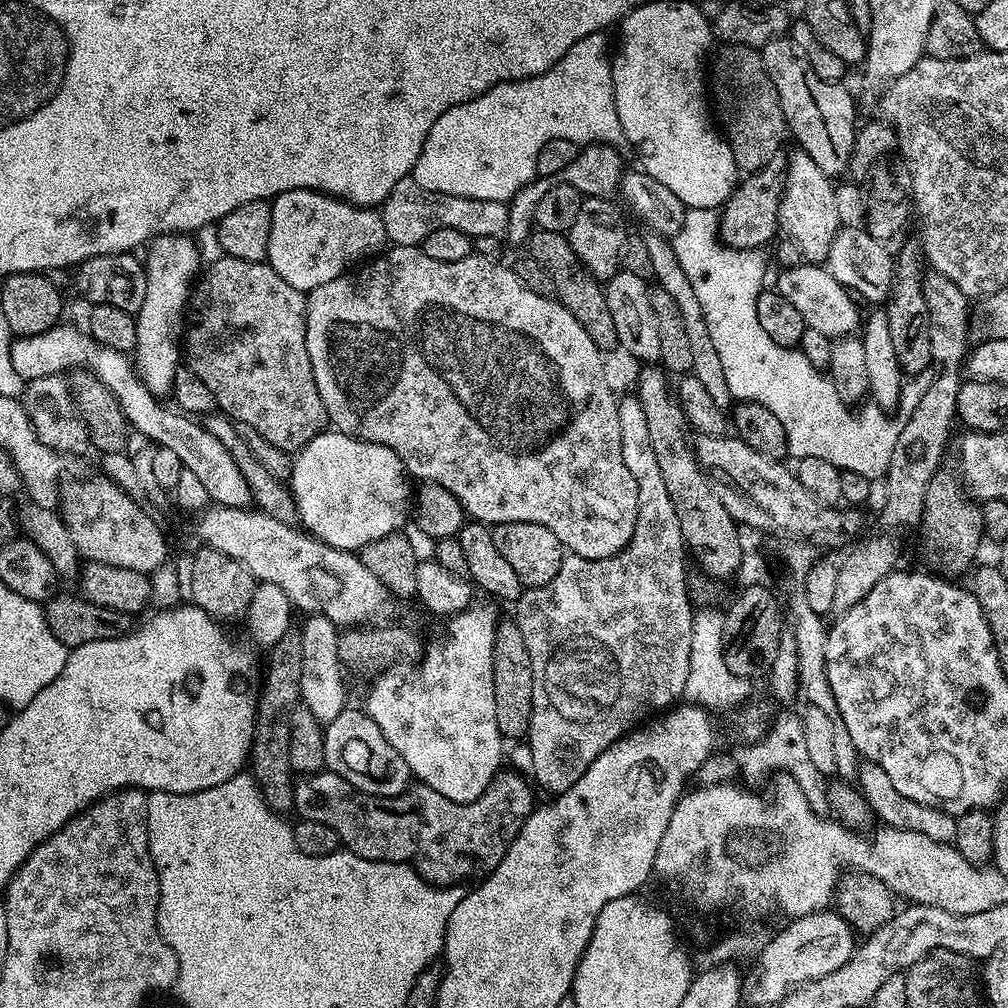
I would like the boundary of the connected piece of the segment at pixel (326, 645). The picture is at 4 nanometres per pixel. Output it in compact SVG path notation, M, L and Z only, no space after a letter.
M311 613L304 618L304 624L300 626L301 642L302 642L302 679L301 684L301 703L303 707L312 712L314 718L327 726L342 712L344 707L347 707L346 686L344 684L343 665L340 663L340 655L338 654L338 638L339 627L330 622L328 618L320 613Z

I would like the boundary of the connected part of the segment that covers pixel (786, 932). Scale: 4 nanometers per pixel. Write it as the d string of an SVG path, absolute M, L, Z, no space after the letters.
M831 911L811 912L789 919L787 923L780 933L776 932L771 937L755 961L757 964L752 972L752 981L748 980L746 984L747 1003L771 1006L789 996L795 988L841 968L858 947L854 929L839 914Z

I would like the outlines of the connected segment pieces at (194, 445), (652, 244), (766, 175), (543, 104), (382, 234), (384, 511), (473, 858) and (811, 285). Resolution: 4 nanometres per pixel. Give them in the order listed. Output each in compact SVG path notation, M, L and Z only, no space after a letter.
M61 322L42 334L15 337L10 350L14 370L27 382L87 369L114 394L131 431L141 432L146 439L154 440L154 444L159 447L174 450L174 454L182 458L185 469L197 475L202 486L206 486L209 501L215 502L221 508L249 507L253 503L250 486L231 457L230 450L226 450L226 446L222 446L222 442L218 442L218 438L214 438L214 434L210 434L210 430L203 423L175 407L167 408L164 402L153 396L152 391L144 385L144 379L135 363L125 353L101 348L91 334L83 327L80 328Z
M649 231L643 239L647 252L650 254L650 266L652 276L656 280L655 283L662 290L666 290L666 294L670 294L670 298L674 298L674 303L682 314L682 326L686 326L686 335L690 341L690 351L694 358L691 375L696 376L698 382L702 382L702 386L706 386L710 398L714 398L714 402L718 402L720 408L731 409L734 401L730 394L730 386L726 386L726 374L722 370L722 361L718 358L718 349L715 348L714 342L710 338L710 330L706 326L702 306L694 294L694 286L690 286L690 278L686 278L686 270L682 270L681 264L678 263L678 254L674 254L671 239L660 236L654 231Z
M777 158L766 162L766 166L758 172L747 173L737 183L730 198L722 205L720 217L720 239L729 248L745 250L760 250L778 236L780 219L780 199L784 193L784 178L786 164L783 159Z
M604 32L590 34L586 38L574 42L574 46L570 46L570 50L566 52L562 59L542 75L529 76L527 80L509 80L502 84L495 84L493 88L486 90L478 98L474 98L470 102L456 104L450 110L446 110L446 114L442 114L442 118L438 118L438 122L434 122L434 126L430 126L430 134L426 134L426 146L422 146L422 154L416 165L412 167L410 178L414 182L418 182L418 186L422 190L441 192L442 194L461 196L462 198L482 198L483 200L503 200L507 202L512 199L516 192L524 192L531 180L535 181L537 179L536 159L538 158L538 150L542 150L542 146L546 146L546 142L550 142L554 138L566 138L570 142L581 146L590 144L623 145L625 143L624 131L622 130L622 122L618 122L618 106L614 106L612 56L610 55L610 48L608 52L606 37L607 35Z
M309 188L286 190L271 201L271 206L266 263L285 282L290 282L294 290L305 294L367 261L373 254L379 253L388 240L384 217L379 211L350 204L336 196L327 196L325 192Z
M325 430L318 433L305 448L295 453L292 461L292 475L290 477L290 489L293 500L296 503L296 515L303 531L307 532L309 536L315 536L317 540L326 542L332 548L341 548L347 552L356 552L362 546L366 546L366 542L374 542L377 538L386 538L386 534L401 531L404 525L409 523L410 492L408 496L408 483L410 483L408 471L404 469L404 464L398 458L398 454L394 454L394 450L390 450L390 446L359 440L353 436L348 436L344 432L335 430Z
M321 770L304 774L295 781L293 790L294 812L299 819L310 822L322 822L322 826L330 826L334 834L338 834L343 847L349 852L358 854L367 860L396 860L398 862L414 862L414 867L429 884L437 886L460 886L463 880L475 881L487 877L502 862L508 848L519 834L524 820L532 813L533 785L523 780L516 770L501 770L486 786L486 790L478 799L469 804L450 802L450 798L442 798L438 790L430 790L430 786L416 782L397 796L371 796L359 792L346 778L336 772Z
M796 262L793 268L788 268L774 284L775 291L786 298L786 302L791 302L797 308L798 314L802 314L805 328L818 330L819 334L824 334L831 338L839 338L855 333L862 324L862 312L856 309L853 293L839 284L828 272L827 267L819 264L809 264L807 262Z

